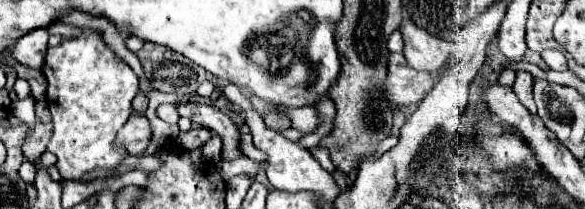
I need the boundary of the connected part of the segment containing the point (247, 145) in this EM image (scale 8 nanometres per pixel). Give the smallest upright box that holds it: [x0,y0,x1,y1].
[239,134,267,162]

